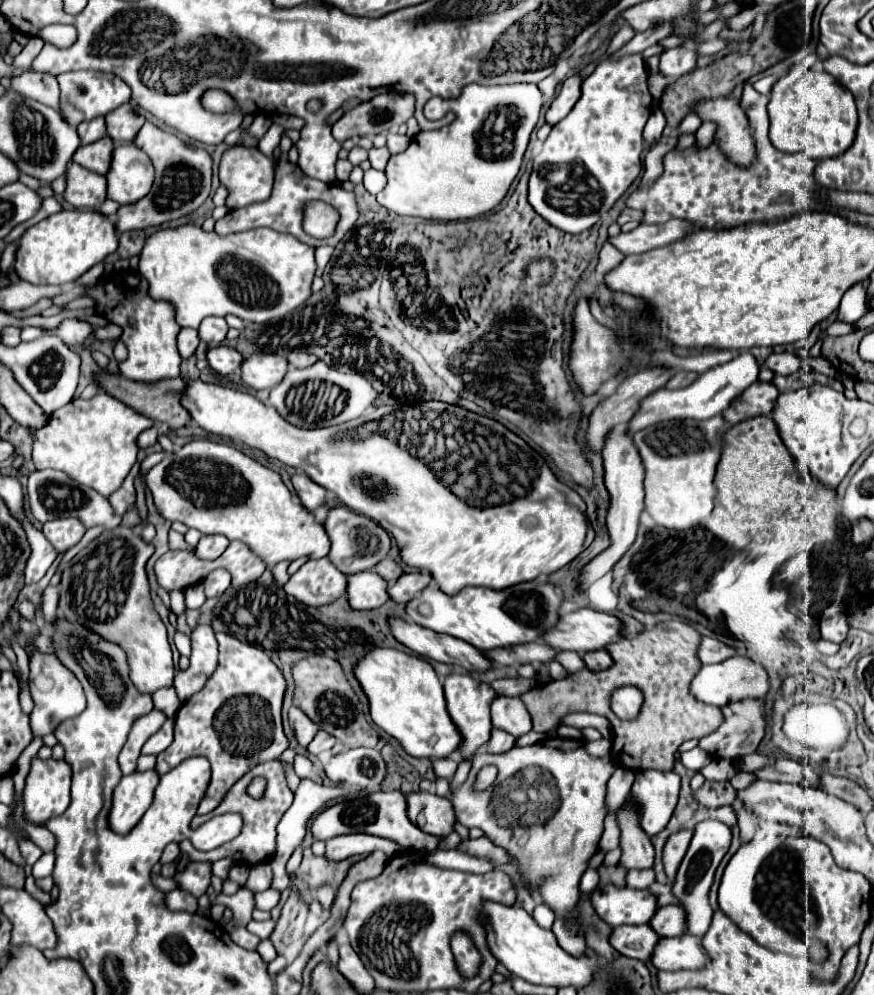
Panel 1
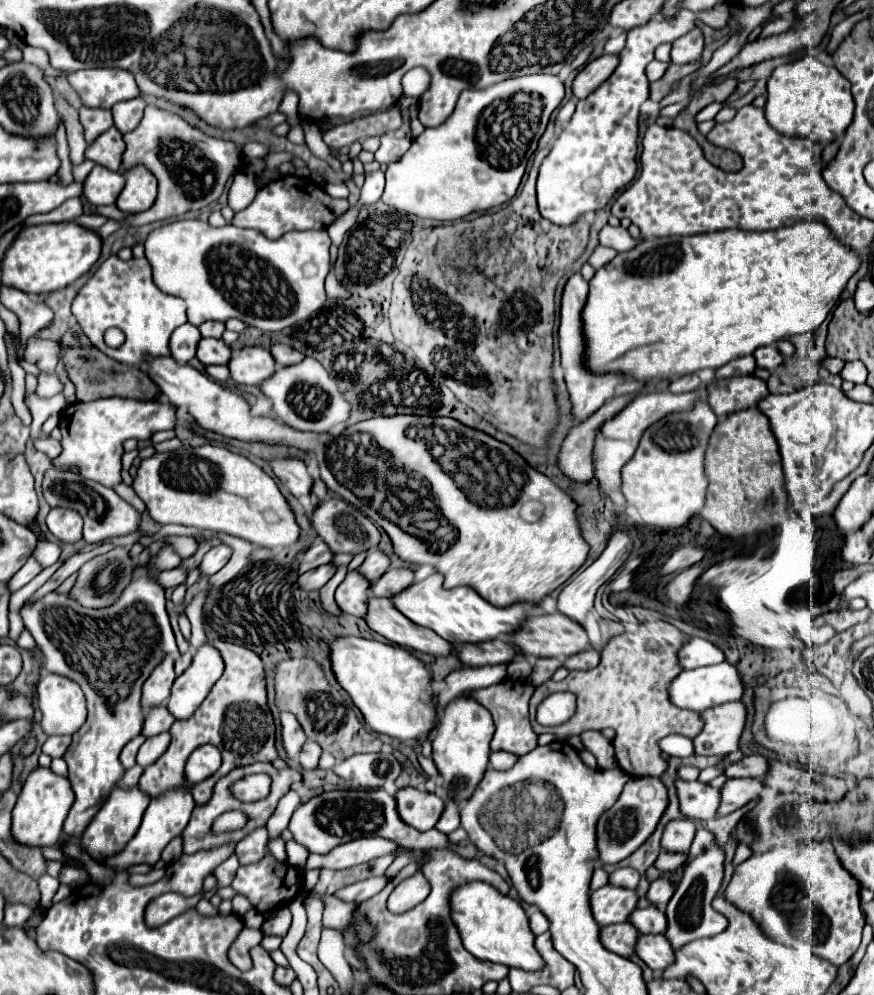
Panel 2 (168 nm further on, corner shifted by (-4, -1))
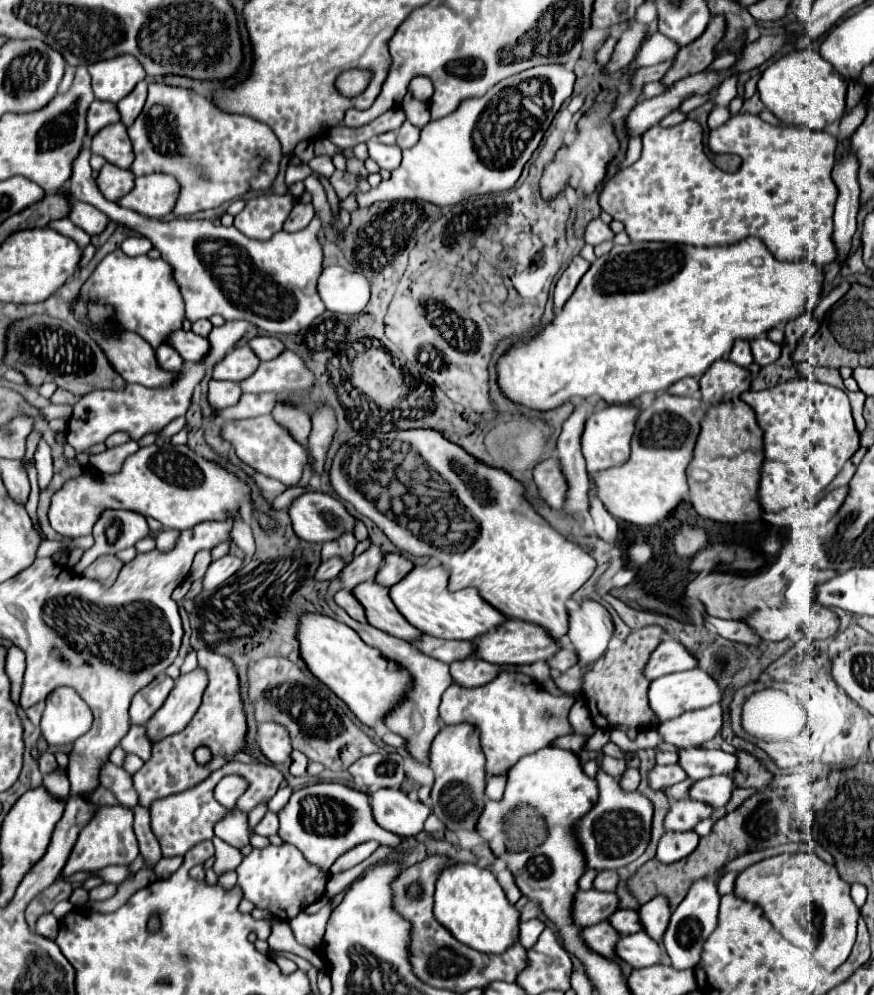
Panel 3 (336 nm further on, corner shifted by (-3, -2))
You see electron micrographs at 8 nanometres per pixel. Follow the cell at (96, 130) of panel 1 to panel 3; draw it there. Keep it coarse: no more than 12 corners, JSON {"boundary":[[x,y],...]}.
{"boundary":[[93,101],[87,113],[89,137],[119,121],[113,103]]}

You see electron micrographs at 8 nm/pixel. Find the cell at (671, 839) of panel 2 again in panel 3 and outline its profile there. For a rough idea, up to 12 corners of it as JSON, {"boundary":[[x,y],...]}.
{"boundary":[[679,799],[665,817],[667,831],[691,831],[715,809]]}

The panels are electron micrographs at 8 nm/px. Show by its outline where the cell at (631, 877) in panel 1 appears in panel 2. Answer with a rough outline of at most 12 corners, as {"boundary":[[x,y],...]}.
{"boundary":[[618,868],[610,884],[636,888],[640,874],[634,868]]}

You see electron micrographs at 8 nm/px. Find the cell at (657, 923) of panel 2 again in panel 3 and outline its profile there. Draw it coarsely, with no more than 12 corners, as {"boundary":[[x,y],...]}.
{"boundary":[[617,909],[607,919],[621,935],[641,931],[637,911]]}

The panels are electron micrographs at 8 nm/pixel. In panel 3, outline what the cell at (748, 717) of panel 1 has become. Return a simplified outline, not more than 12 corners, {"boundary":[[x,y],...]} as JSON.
{"boundary":[[721,705],[669,719],[657,731],[663,743],[701,747],[721,731]]}

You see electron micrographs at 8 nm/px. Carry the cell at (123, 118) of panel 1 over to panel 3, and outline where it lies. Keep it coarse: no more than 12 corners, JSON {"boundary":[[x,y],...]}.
{"boundary":[[147,81],[117,103],[121,121],[133,125],[147,99]]}

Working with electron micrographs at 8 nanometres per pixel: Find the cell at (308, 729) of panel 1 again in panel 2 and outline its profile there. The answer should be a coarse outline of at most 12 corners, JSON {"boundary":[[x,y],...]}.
{"boundary":[[282,712],[282,742],[296,758],[306,734],[294,714]]}

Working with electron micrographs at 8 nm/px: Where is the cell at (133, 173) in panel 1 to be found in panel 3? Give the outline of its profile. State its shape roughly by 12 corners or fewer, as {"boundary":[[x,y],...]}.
{"boundary":[[171,175],[137,177],[119,205],[145,217],[173,213],[181,187]]}

